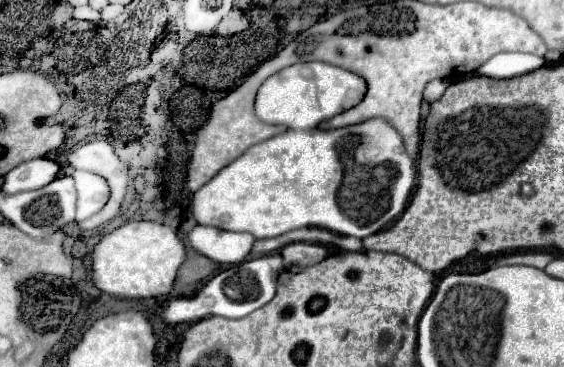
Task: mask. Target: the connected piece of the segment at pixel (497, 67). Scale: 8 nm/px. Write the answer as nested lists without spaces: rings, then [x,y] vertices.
[[[499,53],[485,61],[473,75],[477,77],[491,77],[491,79],[511,79],[545,65],[543,57],[529,55],[529,53]]]

